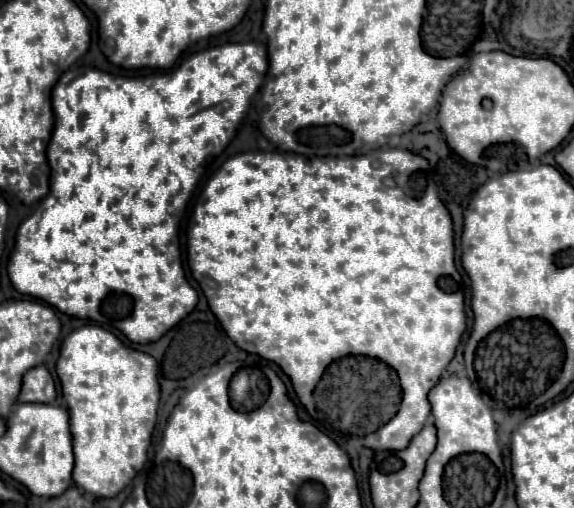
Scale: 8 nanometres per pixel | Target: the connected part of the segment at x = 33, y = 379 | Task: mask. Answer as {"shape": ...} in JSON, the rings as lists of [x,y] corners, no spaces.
{"shape":[[[45,366],[31,368],[23,378],[23,390],[19,402],[41,402],[51,404],[57,398],[57,388],[51,372]]]}

